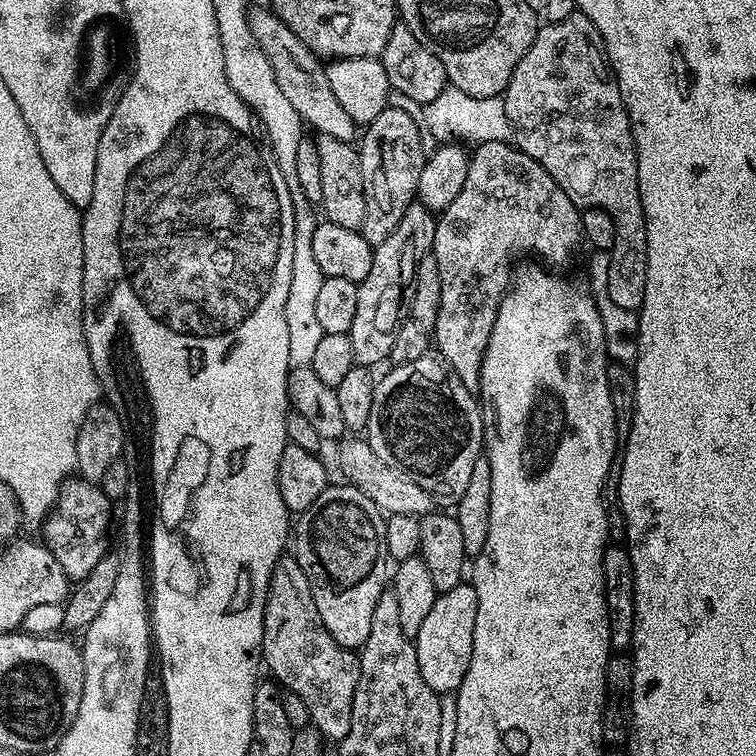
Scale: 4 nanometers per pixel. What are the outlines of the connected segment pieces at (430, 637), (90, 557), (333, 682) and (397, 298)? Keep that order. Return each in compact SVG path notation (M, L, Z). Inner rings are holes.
M462 582L450 590L439 593L430 614L422 621L414 637L418 654L418 670L426 678L426 686L437 694L452 694L460 687L470 666L474 650L474 626L478 618L478 594L471 583Z
M69 478L64 481L64 487L60 490L60 496L56 500L56 506L48 513L48 519L43 521L44 537L42 543L44 547L58 558L58 566L67 574L69 581L79 582L102 562L104 556L109 555L108 548L108 523L112 520L113 501L109 500L108 495L100 488L99 483L92 483L81 478Z
M281 558L268 583L262 660L267 671L268 668L272 671L271 679L277 685L302 698L306 710L310 710L311 727L333 742L342 741L350 734L360 657L353 649L338 646L338 642L330 638L326 626L322 626L310 582L295 558Z
M413 202L406 214L402 214L402 222L394 226L394 234L373 247L370 274L359 283L358 310L354 313L354 326L348 331L357 365L385 363L390 350L394 350L394 338L398 338L398 330L410 316L408 307L416 285L418 254L431 253L437 219L437 213L425 204Z

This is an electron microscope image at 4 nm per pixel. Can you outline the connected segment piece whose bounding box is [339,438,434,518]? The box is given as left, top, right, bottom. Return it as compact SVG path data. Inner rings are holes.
M348 439L339 445L340 464L344 467L343 479L352 487L359 488L362 494L366 494L366 498L370 498L370 502L374 502L374 506L378 506L381 512L388 516L410 514L419 518L433 511L434 497L422 490L422 486L418 486L418 482L414 482L408 472L402 471L397 464L382 462L382 458L378 458L378 454L374 454L374 450L368 445L367 439Z

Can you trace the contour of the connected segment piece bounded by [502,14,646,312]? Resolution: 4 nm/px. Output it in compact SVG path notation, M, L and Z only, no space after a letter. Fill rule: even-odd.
M577 14L562 22L541 26L530 50L522 54L522 62L514 66L514 74L508 88L502 93L502 99L516 147L534 158L534 162L538 162L538 166L542 166L542 170L546 170L546 174L550 174L550 178L562 186L566 198L570 198L577 208L601 208L610 214L610 218L614 218L614 246L606 256L606 292L616 306L636 312L646 294L646 218L638 190L636 143L624 99L612 69L608 67L604 43L594 22Z

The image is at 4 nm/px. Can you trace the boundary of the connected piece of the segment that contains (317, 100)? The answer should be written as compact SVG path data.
M253 7L248 13L248 21L254 38L262 46L262 52L270 62L270 70L274 70L274 82L278 82L282 94L290 102L290 106L298 110L300 119L309 129L317 128L315 131L321 136L338 138L352 144L358 136L358 125L338 103L334 90L330 90L330 78L326 78L326 67L321 57L311 52L306 42L302 42L302 38L298 38L298 34L294 34L294 30L286 26L286 22L279 20L275 12L264 8Z

